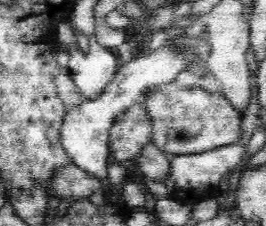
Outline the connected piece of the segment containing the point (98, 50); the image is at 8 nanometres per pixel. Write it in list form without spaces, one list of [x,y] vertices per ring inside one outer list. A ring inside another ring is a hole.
[[[97,40],[89,41],[88,53],[82,53],[78,44],[63,45],[58,42],[57,45],[69,51],[67,72],[82,96],[87,100],[99,98],[118,72],[118,60],[113,50],[100,46]]]

